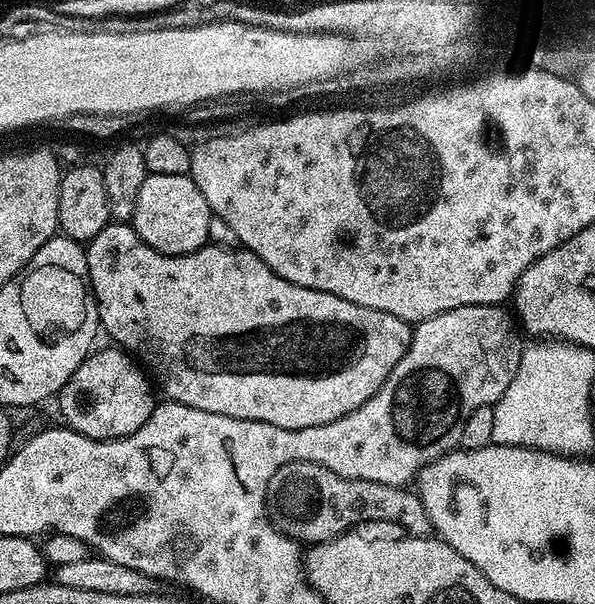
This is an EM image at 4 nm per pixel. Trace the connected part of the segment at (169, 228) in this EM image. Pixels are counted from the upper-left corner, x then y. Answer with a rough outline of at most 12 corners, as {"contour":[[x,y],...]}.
{"contour":[[153,172],[130,223],[154,251],[209,243],[214,217],[191,175]]}

